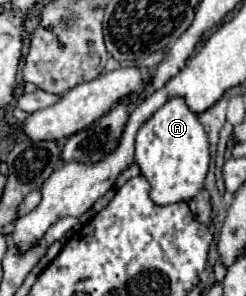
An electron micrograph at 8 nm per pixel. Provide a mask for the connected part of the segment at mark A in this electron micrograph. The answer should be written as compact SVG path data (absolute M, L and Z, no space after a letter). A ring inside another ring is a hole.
M180 96L170 98L140 126L136 134L134 160L152 186L150 198L160 206L182 200L188 202L200 192L210 164L208 136L204 126L198 122L198 116Z

